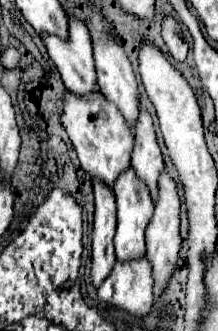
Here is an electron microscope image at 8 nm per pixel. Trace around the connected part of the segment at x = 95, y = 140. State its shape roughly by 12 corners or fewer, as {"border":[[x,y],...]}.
{"border":[[98,90],[62,94],[84,172],[114,186],[132,128]]}

